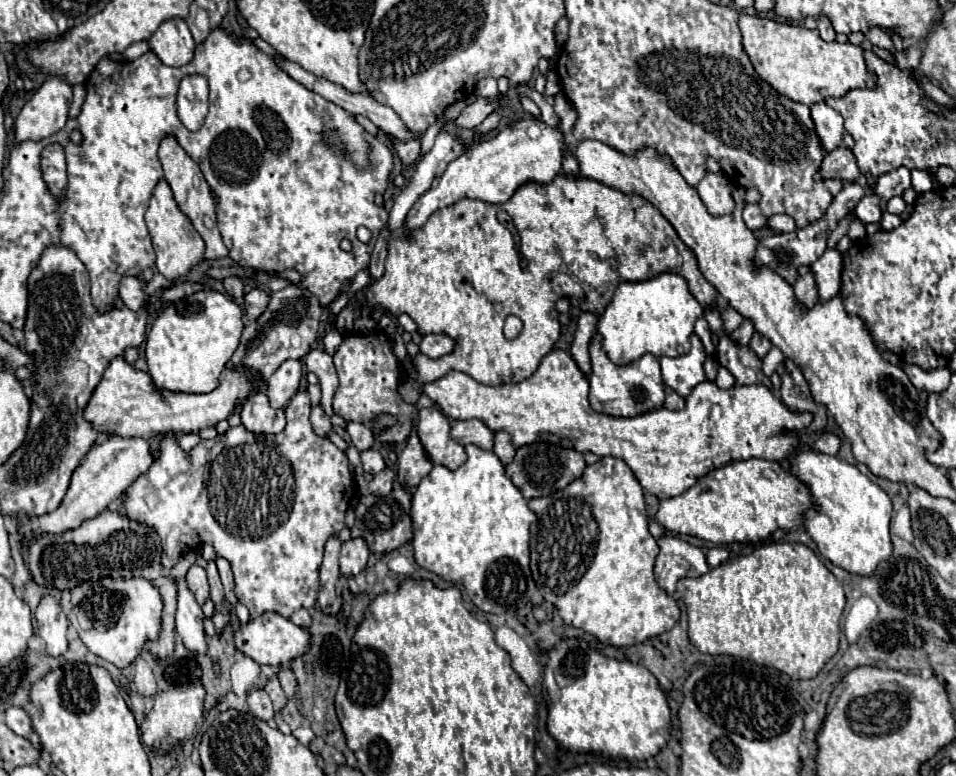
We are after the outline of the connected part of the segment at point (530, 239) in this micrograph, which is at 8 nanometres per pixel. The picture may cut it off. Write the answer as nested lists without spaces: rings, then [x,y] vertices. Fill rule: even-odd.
[[[556,176],[556,180],[554,180],[552,184],[536,184],[536,182],[524,184],[524,186],[518,188],[518,190],[514,192],[514,196],[512,196],[508,202],[504,202],[504,204],[488,204],[488,202],[482,202],[482,200],[460,200],[460,202],[456,202],[456,204],[444,208],[444,210],[434,212],[424,226],[420,226],[420,228],[416,228],[416,230],[404,230],[402,234],[398,232],[396,236],[392,236],[392,238],[388,240],[388,258],[386,258],[386,264],[384,264],[384,266],[386,266],[386,272],[384,272],[382,278],[378,278],[376,282],[372,282],[372,284],[368,286],[368,290],[366,290],[366,304],[372,308],[372,312],[376,312],[376,310],[380,310],[380,312],[386,310],[386,312],[390,312],[390,314],[402,314],[402,312],[406,312],[406,314],[416,322],[418,334],[422,334],[422,336],[446,332],[448,336],[458,338],[458,352],[452,352],[450,356],[444,356],[444,358],[438,359],[431,359],[426,355],[413,356],[416,371],[418,372],[419,383],[436,382],[436,380],[440,380],[442,376],[446,376],[450,370],[456,370],[456,372],[468,374],[470,378],[474,378],[474,380],[480,382],[480,384],[490,384],[490,386],[496,386],[496,384],[500,384],[500,382],[502,382],[502,384],[516,384],[516,382],[522,382],[522,380],[530,378],[530,376],[536,372],[540,360],[552,350],[554,342],[556,342],[558,336],[560,336],[560,324],[558,324],[558,312],[556,312],[556,300],[558,300],[558,298],[568,296],[568,298],[578,300],[581,311],[602,312],[602,310],[606,308],[606,304],[610,304],[610,300],[612,300],[612,296],[614,296],[614,292],[616,292],[616,288],[618,288],[620,282],[638,282],[638,280],[648,280],[648,278],[652,278],[652,276],[658,276],[658,274],[662,274],[662,272],[674,272],[674,274],[680,274],[680,276],[688,282],[690,292],[704,308],[712,308],[712,306],[708,306],[708,300],[716,296],[716,290],[714,290],[712,284],[702,276],[702,272],[700,272],[700,268],[698,268],[696,258],[692,256],[692,252],[690,252],[684,244],[682,244],[682,252],[680,252],[674,242],[682,242],[682,240],[678,238],[678,234],[674,232],[674,228],[670,226],[670,222],[668,222],[654,206],[650,206],[646,200],[642,200],[642,198],[638,198],[638,196],[626,196],[626,194],[622,194],[622,192],[618,192],[618,190],[612,190],[612,188],[608,188],[608,186],[604,186],[604,184],[596,182],[596,180],[590,180],[590,178],[576,178],[576,180],[572,180],[572,178],[566,178],[566,176]],[[498,212],[510,214],[510,218],[512,218],[512,222],[514,222],[514,228],[516,228],[516,232],[518,232],[518,240],[512,236],[510,228],[504,226],[504,224],[498,220]],[[520,256],[524,256],[524,258],[528,260],[528,268],[526,268],[526,270],[520,268]],[[510,314],[518,316],[518,318],[522,320],[522,324],[524,324],[522,332],[520,332],[514,340],[506,340],[504,334],[502,334],[504,318],[510,316]]]

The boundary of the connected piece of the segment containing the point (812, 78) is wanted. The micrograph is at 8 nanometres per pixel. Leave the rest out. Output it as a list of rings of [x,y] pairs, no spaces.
[[[740,14],[740,30],[744,52],[750,56],[756,72],[780,94],[802,102],[816,104],[824,98],[844,96],[854,88],[876,88],[878,80],[866,68],[864,48],[850,42],[824,42],[818,30],[808,30],[804,26],[782,24],[776,20],[766,20],[758,16]]]

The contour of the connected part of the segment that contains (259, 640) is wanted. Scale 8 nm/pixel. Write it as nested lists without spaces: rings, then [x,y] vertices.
[[[266,612],[258,618],[252,618],[244,626],[234,630],[236,650],[240,650],[244,656],[252,658],[258,664],[270,664],[270,666],[288,664],[290,660],[294,660],[296,656],[306,652],[308,644],[310,644],[310,634],[304,628],[292,624],[288,618],[282,618],[274,612]]]

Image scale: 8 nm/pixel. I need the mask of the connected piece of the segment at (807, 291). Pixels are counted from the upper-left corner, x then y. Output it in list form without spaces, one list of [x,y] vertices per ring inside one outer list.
[[[812,272],[798,278],[798,282],[794,284],[794,296],[796,296],[796,302],[798,302],[802,308],[806,308],[806,310],[814,308],[814,304],[818,302],[818,296],[816,296]]]

